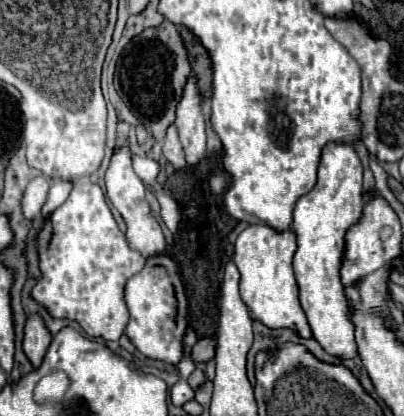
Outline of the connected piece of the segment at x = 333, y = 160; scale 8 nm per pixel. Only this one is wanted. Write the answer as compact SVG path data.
M336 141L324 145L320 165L318 165L318 181L310 193L302 195L296 201L296 207L294 207L292 231L296 233L296 239L298 239L298 251L294 255L294 273L296 273L296 281L298 281L298 289L300 289L300 303L308 317L312 335L318 339L318 343L330 355L338 355L338 357L346 357L346 359L356 355L356 341L354 341L354 325L346 317L348 301L344 297L342 283L340 283L340 263L342 263L342 255L344 255L346 229L360 219L362 205L364 205L364 201L362 201L362 163L360 163L360 157L358 157L354 145L352 143L336 143Z

